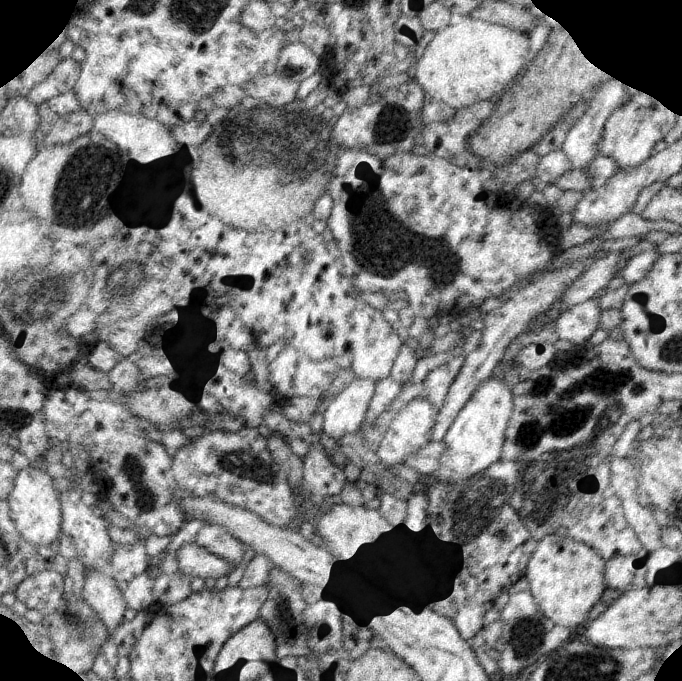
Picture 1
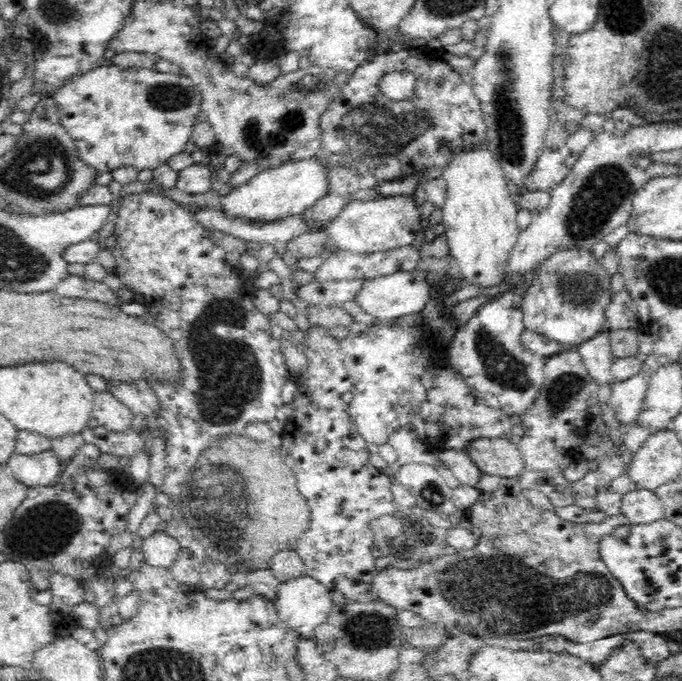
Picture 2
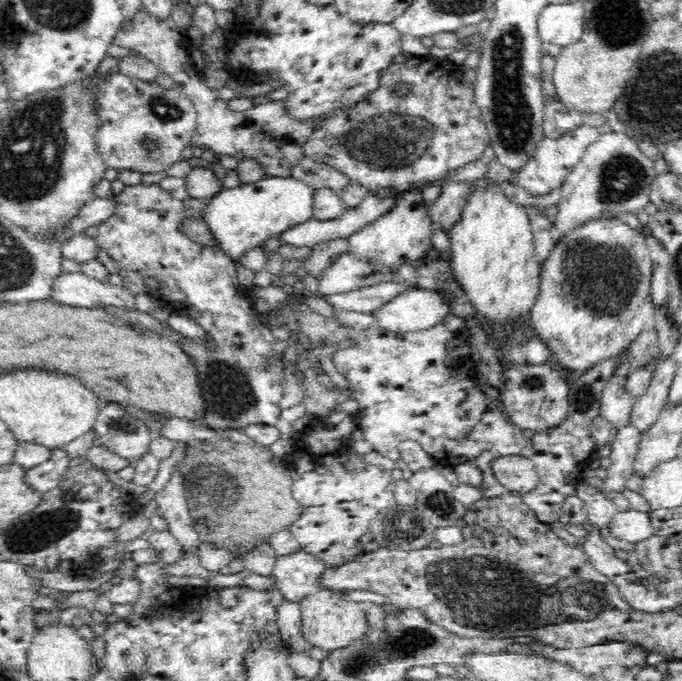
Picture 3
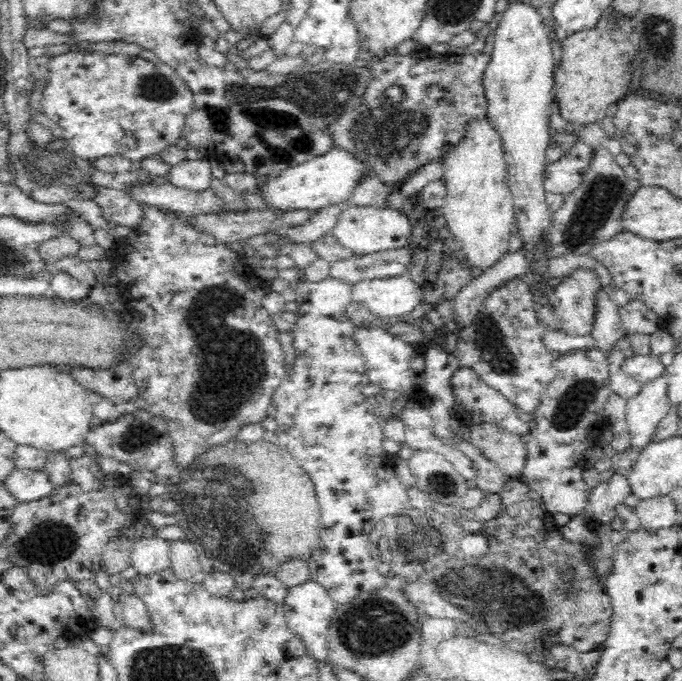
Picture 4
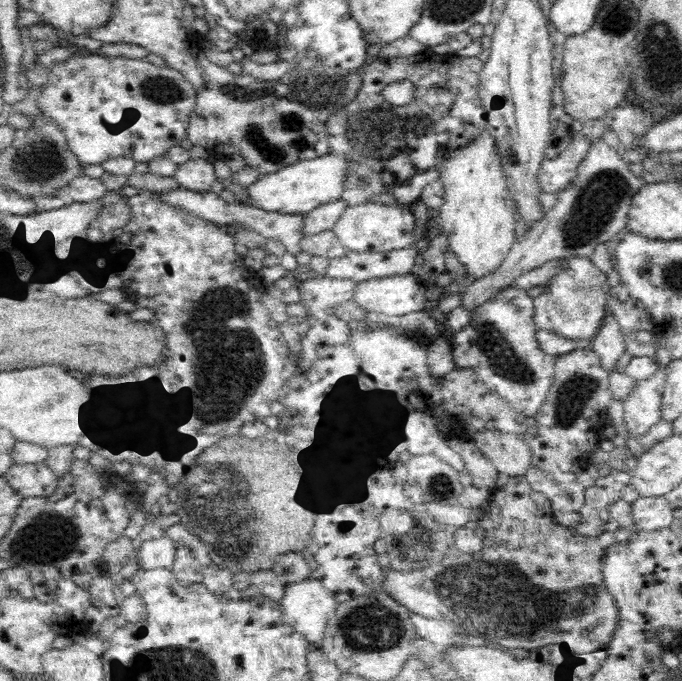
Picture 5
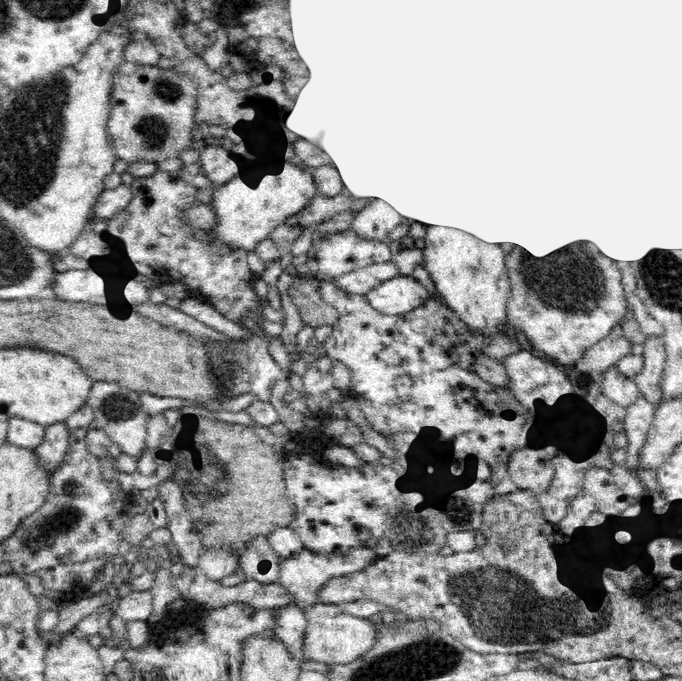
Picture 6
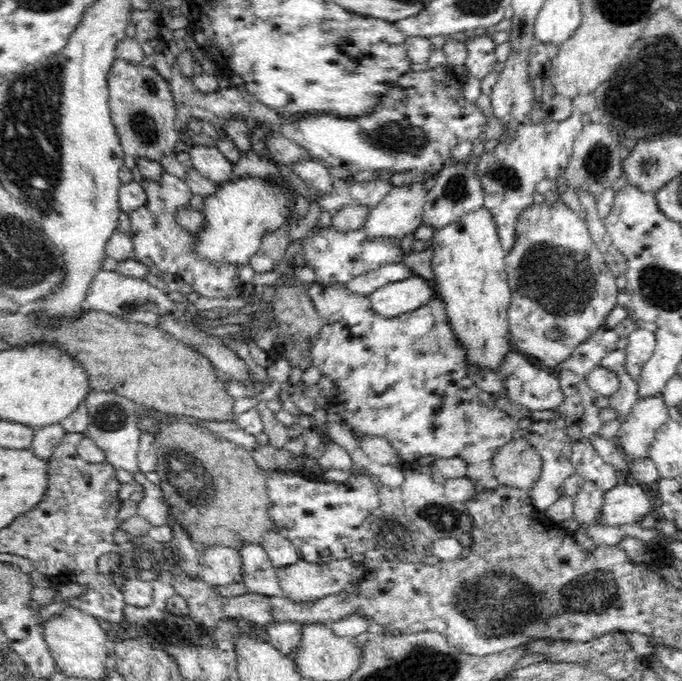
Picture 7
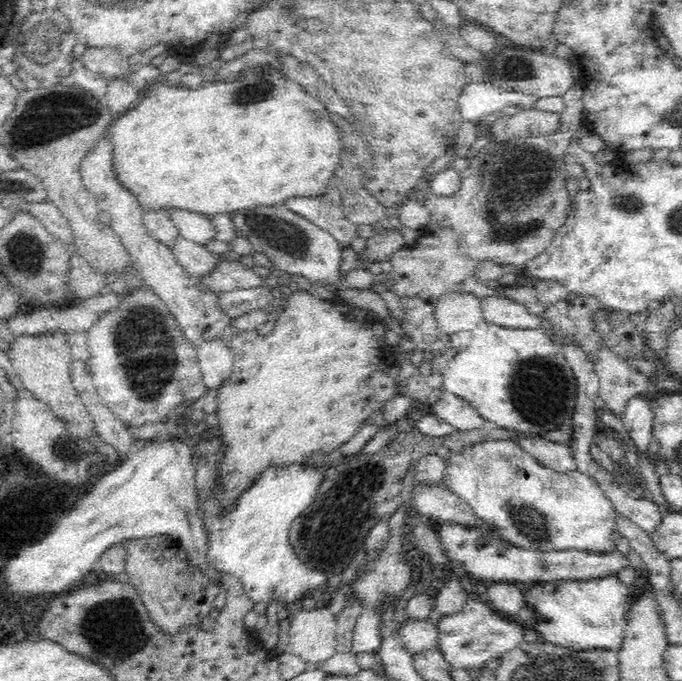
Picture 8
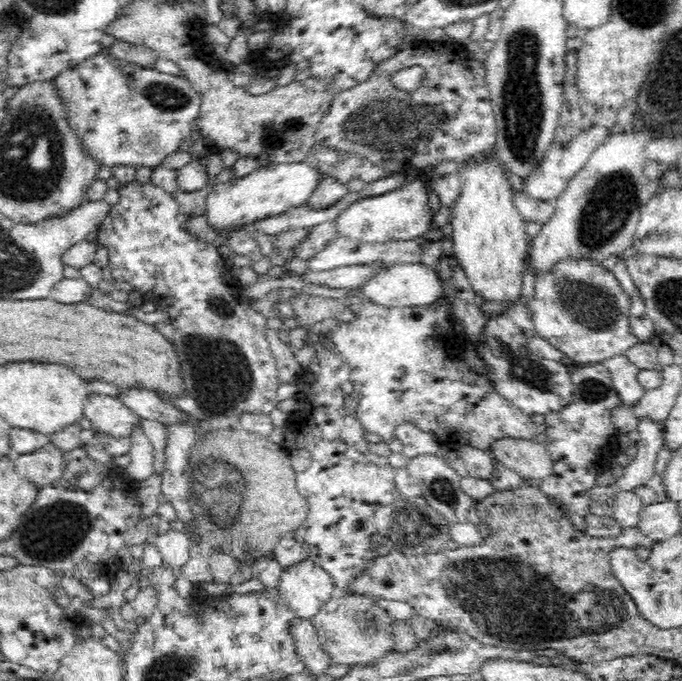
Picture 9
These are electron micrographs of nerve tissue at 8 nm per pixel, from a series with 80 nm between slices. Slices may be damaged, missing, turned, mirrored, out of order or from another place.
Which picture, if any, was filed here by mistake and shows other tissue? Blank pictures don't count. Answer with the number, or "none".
8

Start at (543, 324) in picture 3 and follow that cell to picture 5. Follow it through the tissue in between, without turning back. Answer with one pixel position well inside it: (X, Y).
(574, 302)

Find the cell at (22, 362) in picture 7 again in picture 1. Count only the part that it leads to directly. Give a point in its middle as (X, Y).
(465, 60)

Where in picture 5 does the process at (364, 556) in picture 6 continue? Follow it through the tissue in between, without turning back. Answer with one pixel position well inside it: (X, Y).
(307, 606)

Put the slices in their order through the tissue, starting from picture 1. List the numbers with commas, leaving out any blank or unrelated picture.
1, 4, 5, 2, 9, 3, 6, 7

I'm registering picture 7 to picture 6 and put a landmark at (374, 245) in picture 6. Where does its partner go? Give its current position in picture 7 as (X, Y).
(381, 248)

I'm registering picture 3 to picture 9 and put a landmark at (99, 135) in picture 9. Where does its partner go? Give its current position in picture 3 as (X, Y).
(100, 141)

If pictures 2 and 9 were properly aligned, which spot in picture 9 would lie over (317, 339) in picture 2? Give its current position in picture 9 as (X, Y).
(314, 329)

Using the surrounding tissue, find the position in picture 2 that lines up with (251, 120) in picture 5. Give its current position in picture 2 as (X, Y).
(252, 119)

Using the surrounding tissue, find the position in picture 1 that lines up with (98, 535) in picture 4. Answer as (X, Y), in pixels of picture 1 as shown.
(341, 34)

